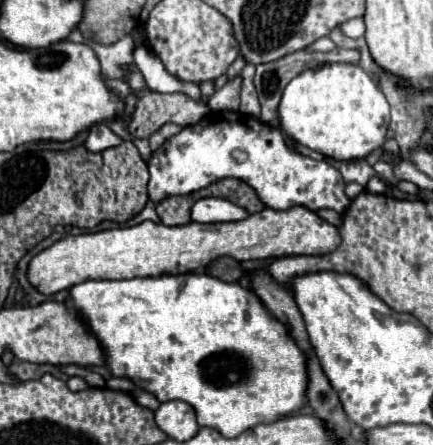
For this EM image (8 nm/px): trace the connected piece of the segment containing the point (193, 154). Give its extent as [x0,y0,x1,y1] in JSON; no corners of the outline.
[149,111,351,213]

